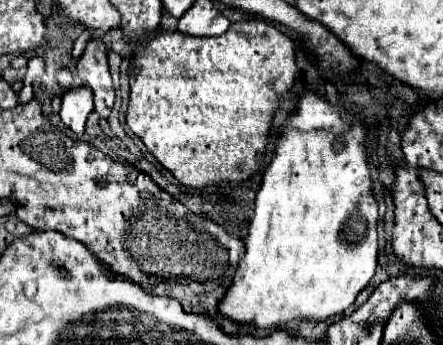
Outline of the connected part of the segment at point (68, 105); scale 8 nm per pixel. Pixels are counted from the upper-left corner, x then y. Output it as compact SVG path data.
M78 86L64 94L60 118L76 134L84 132L88 114L94 110L94 94L90 86Z

